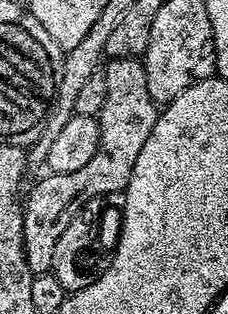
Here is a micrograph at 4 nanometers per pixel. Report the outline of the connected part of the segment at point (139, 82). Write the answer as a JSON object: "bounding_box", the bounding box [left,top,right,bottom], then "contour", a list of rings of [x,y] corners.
{"bounding_box":[23,58,159,275],"contour":[[[140,58],[109,59],[104,64],[103,74],[107,81],[107,101],[103,101],[103,109],[99,116],[101,132],[99,133],[99,149],[83,169],[75,169],[75,173],[45,173],[41,180],[29,191],[29,196],[24,196],[23,210],[23,249],[25,260],[34,275],[47,275],[53,270],[53,258],[55,257],[55,245],[59,242],[59,236],[63,229],[71,225],[71,221],[77,215],[86,210],[85,207],[92,199],[100,195],[113,195],[124,192],[131,181],[131,173],[135,169],[135,161],[139,161],[139,152],[143,145],[147,145],[147,137],[151,137],[151,129],[155,129],[155,121],[159,114],[158,104],[153,102],[151,93],[147,93],[147,73],[144,62]]]}

